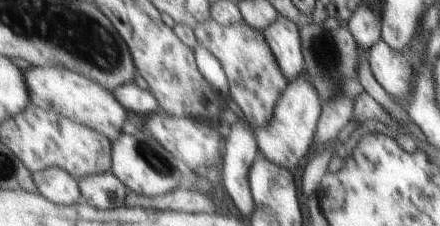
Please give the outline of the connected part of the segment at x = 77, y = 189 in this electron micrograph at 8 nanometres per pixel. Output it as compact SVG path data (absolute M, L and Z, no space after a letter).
M63 167L36 172L34 178L39 192L57 204L71 206L85 202L80 181Z

